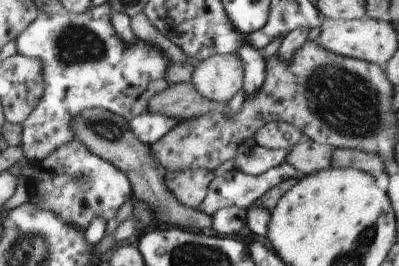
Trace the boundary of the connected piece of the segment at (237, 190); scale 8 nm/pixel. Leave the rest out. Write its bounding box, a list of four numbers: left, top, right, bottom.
[198,161,300,217]

